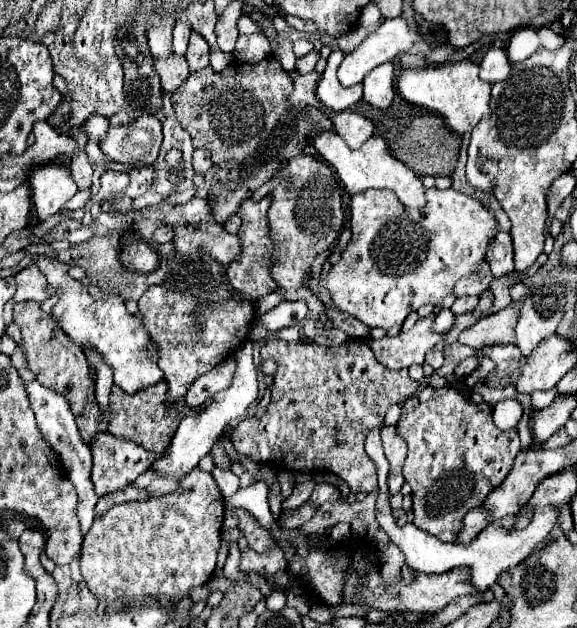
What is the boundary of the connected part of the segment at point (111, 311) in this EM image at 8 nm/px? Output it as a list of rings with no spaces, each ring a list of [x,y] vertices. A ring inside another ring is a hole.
[[[38,257],[36,265],[46,275],[54,293],[60,295],[56,307],[52,309],[52,315],[58,317],[58,323],[64,329],[64,333],[68,333],[68,337],[72,337],[72,341],[76,341],[78,345],[92,347],[98,353],[102,353],[104,361],[114,369],[114,383],[124,393],[134,395],[140,389],[148,389],[150,385],[164,381],[164,373],[158,369],[158,357],[150,355],[148,351],[150,333],[144,329],[140,319],[136,319],[134,315],[126,311],[122,297],[110,297],[104,301],[96,301],[86,293],[80,281],[72,279],[66,273],[68,271],[66,263]]]

